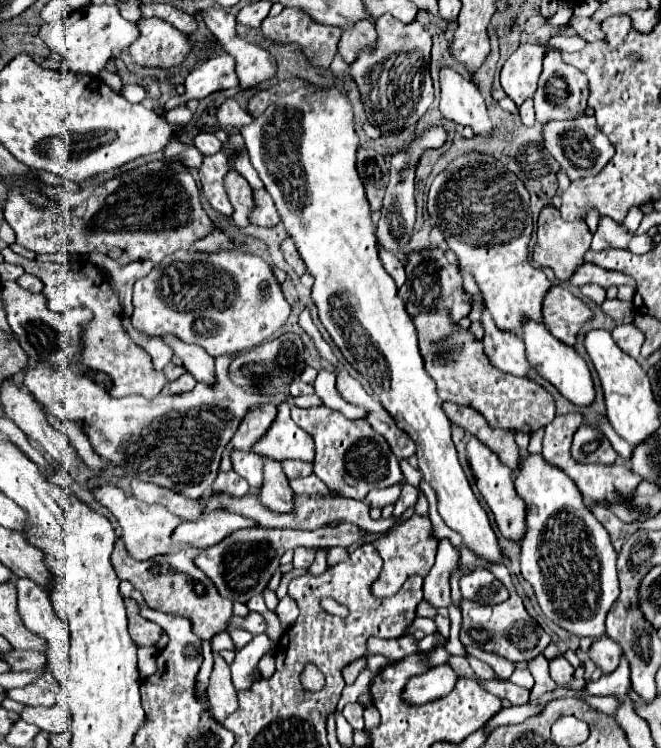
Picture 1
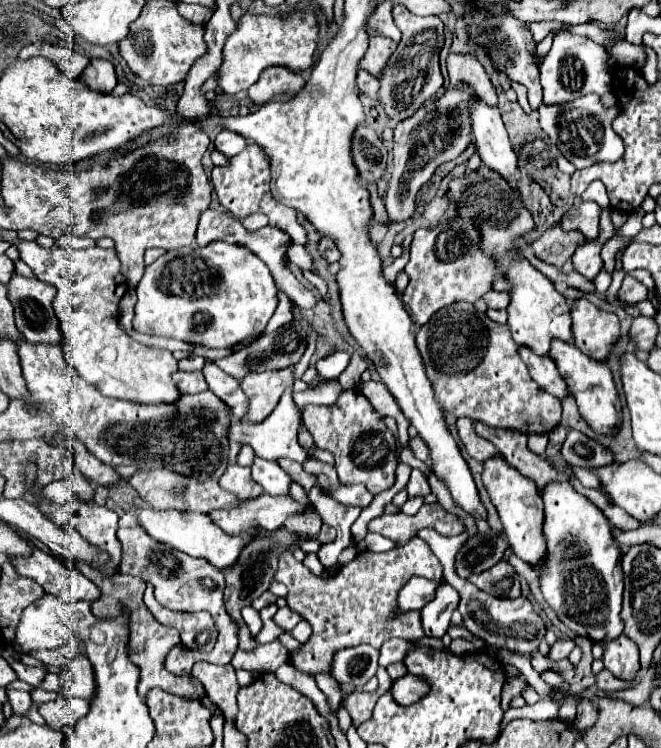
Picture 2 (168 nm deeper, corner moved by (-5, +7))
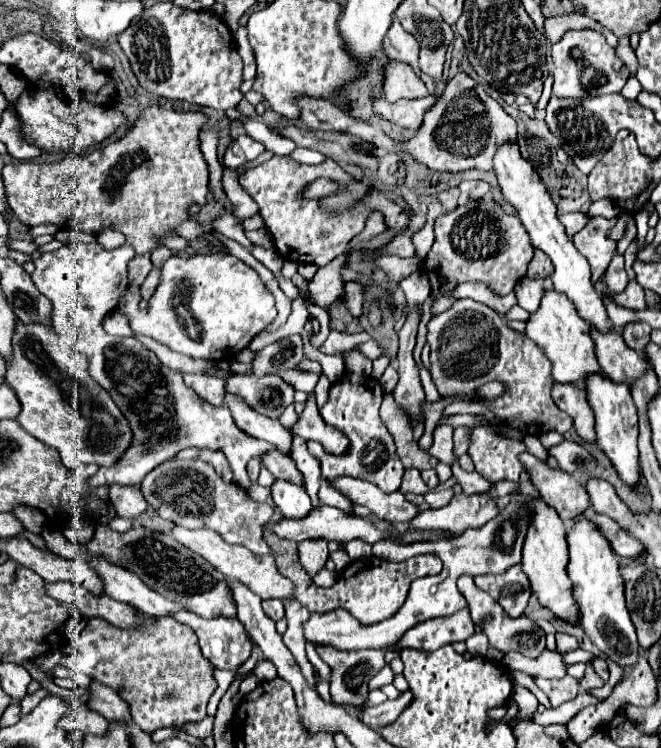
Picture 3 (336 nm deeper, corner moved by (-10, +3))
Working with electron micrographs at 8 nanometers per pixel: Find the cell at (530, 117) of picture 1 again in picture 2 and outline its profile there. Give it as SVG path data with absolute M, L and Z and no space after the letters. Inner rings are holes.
M486 12L470 14L470 16L466 16L466 22L468 22L472 42L486 46L490 50L490 56L492 56L496 68L500 72L506 72L508 78L518 78L518 82L522 82L528 88L530 108L538 110L538 106L542 104L542 86L538 80L538 68L532 64L536 44L532 40L532 34L524 28L524 24L512 16L490 16Z

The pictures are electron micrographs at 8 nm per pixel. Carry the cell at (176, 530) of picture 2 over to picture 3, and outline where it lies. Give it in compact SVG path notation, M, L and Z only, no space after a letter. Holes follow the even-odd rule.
M175 526L173 528L173 538L177 542L181 542L183 546L187 546L189 550L201 554L209 564L213 564L219 572L223 572L227 578L239 580L245 586L249 586L255 594L259 594L261 598L279 598L279 600L287 600L293 598L293 584L291 580L287 580L285 576L279 574L277 566L275 566L275 558L273 556L257 556L251 550L247 550L245 546L235 546L235 544L227 544L217 532L201 528L201 530L189 530L183 526Z

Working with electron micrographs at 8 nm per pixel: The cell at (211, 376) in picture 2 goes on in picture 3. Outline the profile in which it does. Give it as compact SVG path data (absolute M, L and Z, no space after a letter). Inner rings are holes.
M229 392L225 394L225 404L231 410L235 424L243 432L247 432L253 438L259 438L259 440L265 440L265 442L273 444L281 454L287 454L287 456L291 454L291 438L293 436L287 428L281 426L279 420L257 414L243 400L239 400L237 396L233 396Z

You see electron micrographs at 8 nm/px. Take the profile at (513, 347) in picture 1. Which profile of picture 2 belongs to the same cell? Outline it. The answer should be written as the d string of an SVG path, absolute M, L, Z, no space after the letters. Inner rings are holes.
M522 346L518 348L518 356L528 366L530 376L538 382L540 388L544 388L546 392L550 392L556 398L564 398L568 394L566 382L560 376L560 372L556 370L550 356L538 356L538 354L530 352L530 348L522 348Z

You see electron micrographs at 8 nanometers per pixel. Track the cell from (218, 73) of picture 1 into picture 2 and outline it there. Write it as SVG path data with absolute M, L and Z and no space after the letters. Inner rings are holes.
M314 10L296 12L292 16L252 16L244 14L236 32L226 40L222 64L214 74L218 88L228 94L248 90L268 66L288 66L290 70L306 70L312 66L312 54L318 44L318 26Z

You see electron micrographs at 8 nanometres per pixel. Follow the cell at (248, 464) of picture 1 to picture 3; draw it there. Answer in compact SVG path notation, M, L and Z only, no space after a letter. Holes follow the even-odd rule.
M277 480L271 486L271 490L273 490L273 500L285 518L291 518L291 520L303 518L313 508L303 486L291 484L287 480Z

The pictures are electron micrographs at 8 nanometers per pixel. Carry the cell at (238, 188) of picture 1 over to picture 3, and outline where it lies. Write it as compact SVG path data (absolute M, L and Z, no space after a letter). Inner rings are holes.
M261 228L261 230L253 230L253 232L245 232L245 236L255 244L255 246L263 246L263 248L271 248L273 246L273 238L271 234Z

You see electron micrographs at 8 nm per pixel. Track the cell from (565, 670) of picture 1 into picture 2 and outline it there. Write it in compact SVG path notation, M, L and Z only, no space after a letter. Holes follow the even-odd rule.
M556 640L554 646L550 648L548 656L550 656L550 660L564 660L572 652L572 648L574 648L572 640Z

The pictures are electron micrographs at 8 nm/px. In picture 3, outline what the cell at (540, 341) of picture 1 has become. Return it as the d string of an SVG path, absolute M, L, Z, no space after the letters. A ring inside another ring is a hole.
M593 374L587 378L587 398L595 412L595 430L597 430L597 446L609 456L613 462L619 478L631 486L639 486L641 478L641 464L639 464L639 450L637 450L637 436L639 436L639 424L637 424L637 408L631 398L631 390L627 384L615 384L613 380Z

